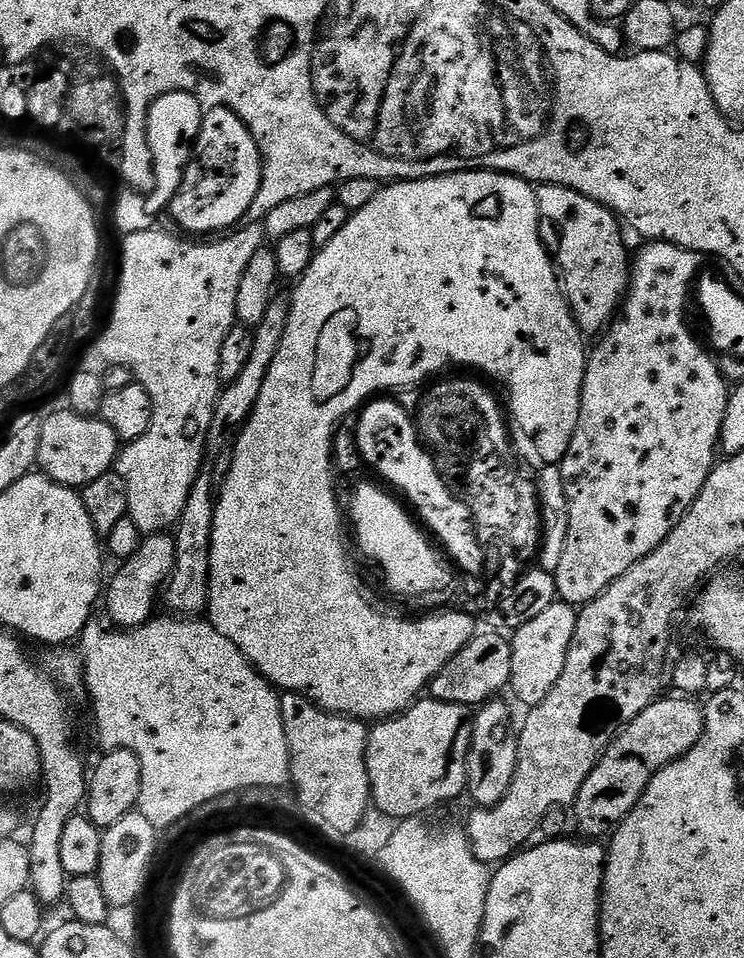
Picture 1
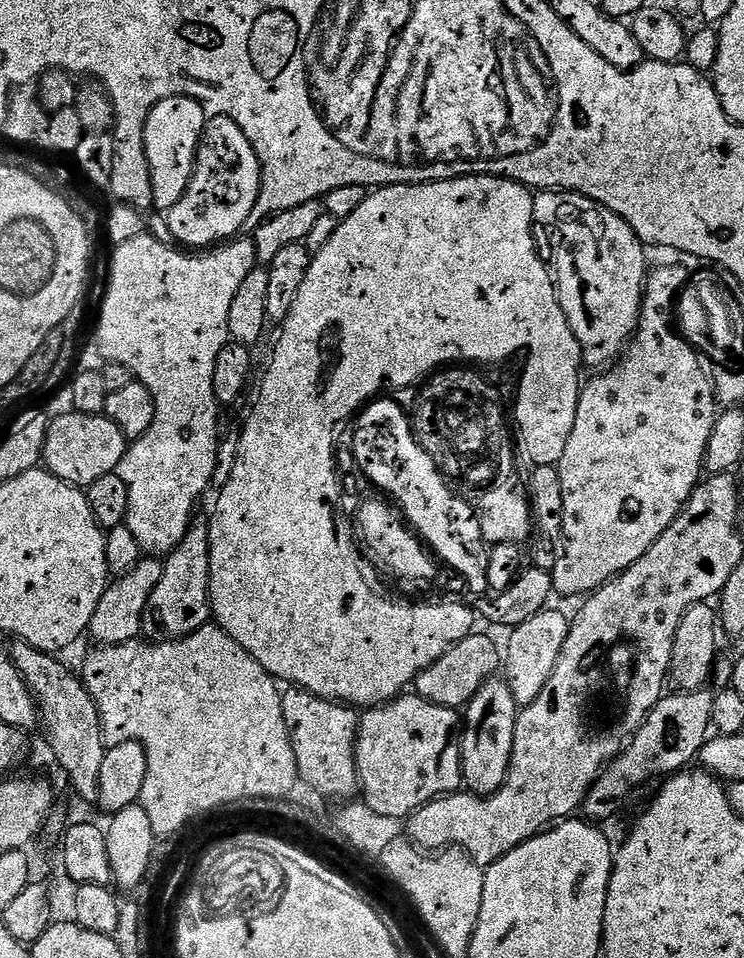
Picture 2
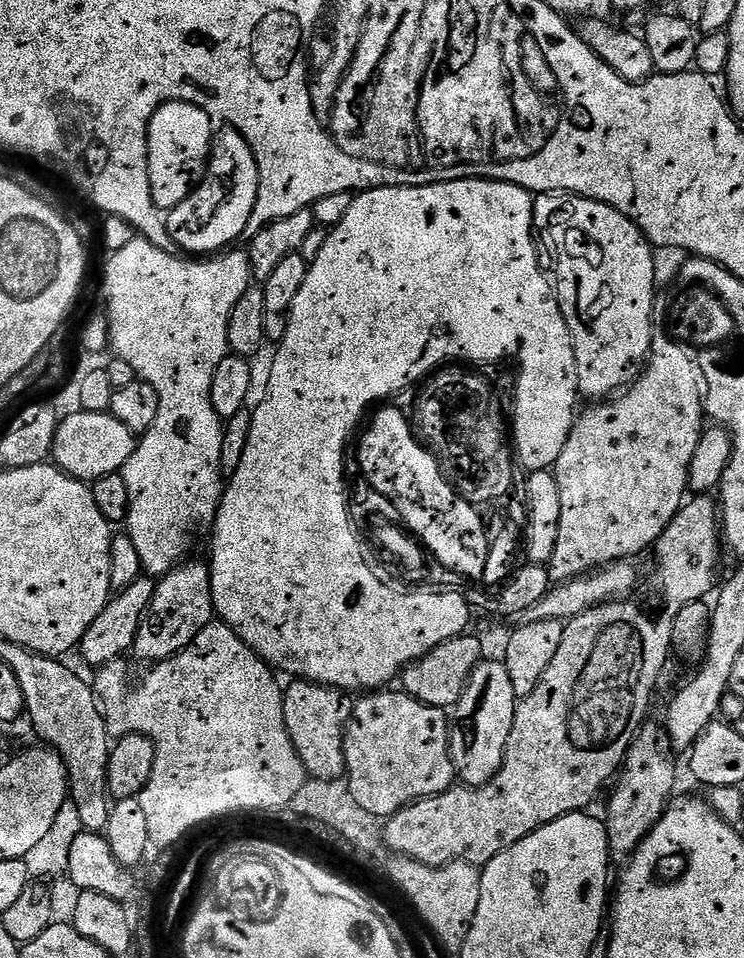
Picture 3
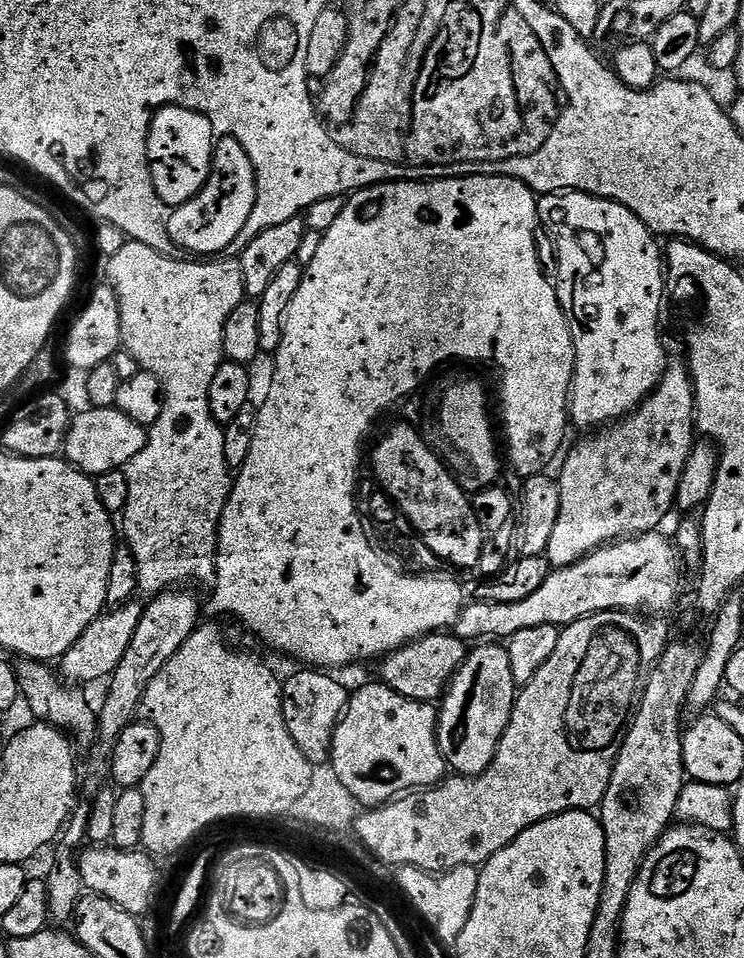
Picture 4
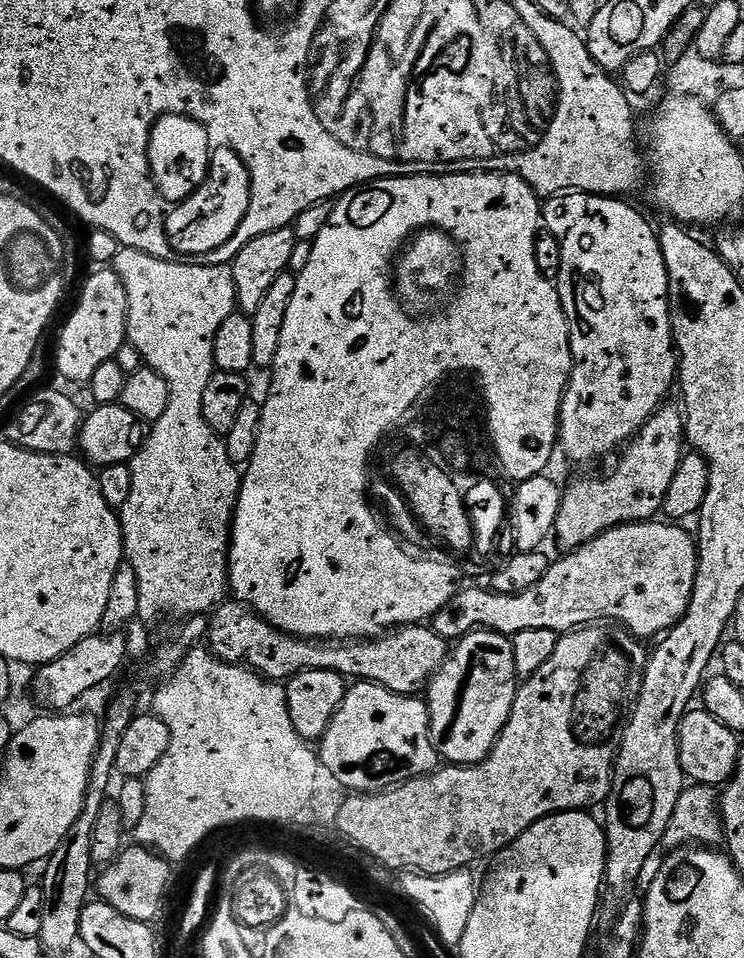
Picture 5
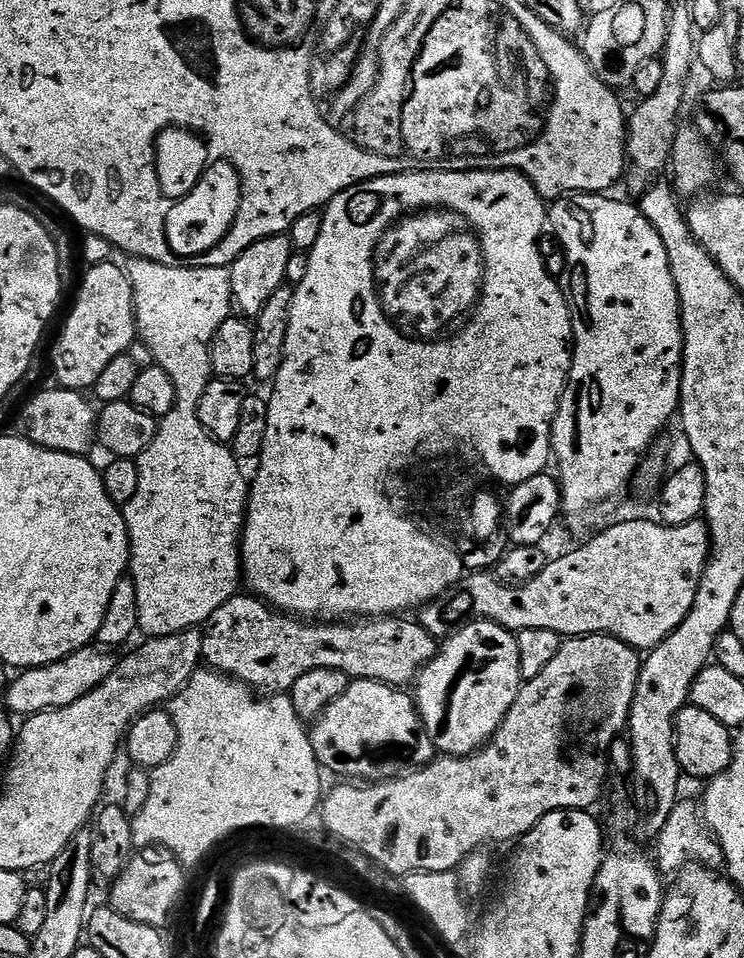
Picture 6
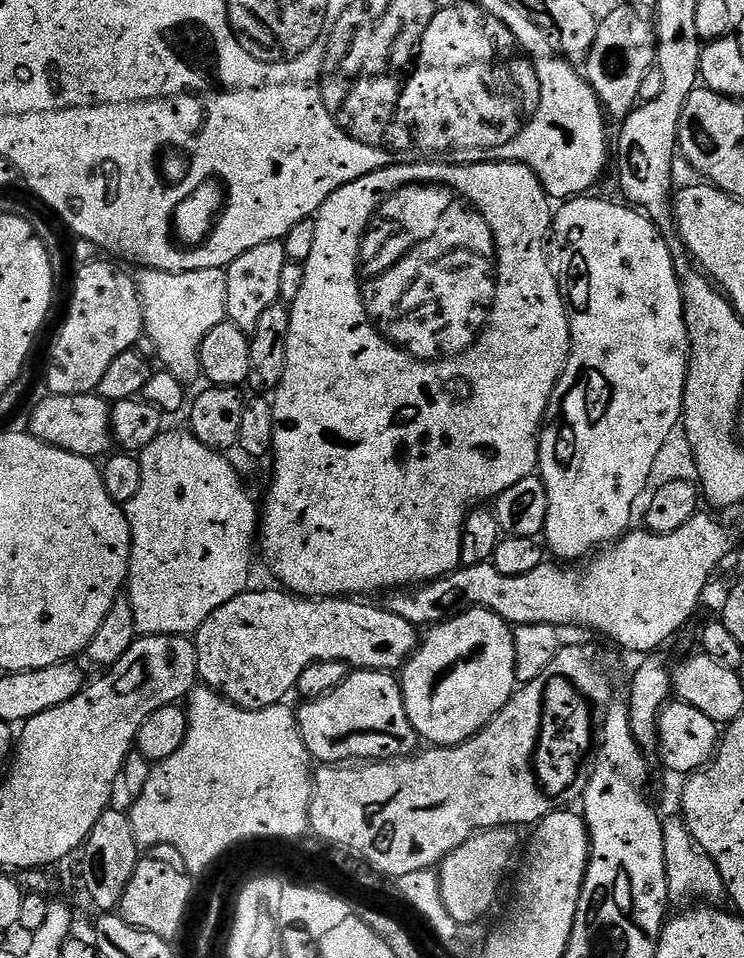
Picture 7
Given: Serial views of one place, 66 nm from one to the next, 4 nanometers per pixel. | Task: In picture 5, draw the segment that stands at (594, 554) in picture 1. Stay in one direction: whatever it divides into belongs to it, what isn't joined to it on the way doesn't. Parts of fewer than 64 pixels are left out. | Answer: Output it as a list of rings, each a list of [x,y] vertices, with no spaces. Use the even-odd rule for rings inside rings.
[[[662,406],[640,431],[628,441],[626,447],[619,453],[620,461],[616,469],[605,480],[576,480],[569,488],[563,489],[560,498],[560,513],[556,519],[554,540],[564,547],[564,550],[581,548],[596,536],[617,528],[620,524],[635,524],[648,522],[653,519],[655,512],[659,513],[664,506],[666,490],[670,490],[670,482],[674,482],[674,474],[678,474],[680,459],[686,451],[686,437],[684,434],[684,414],[679,407],[668,408]]]

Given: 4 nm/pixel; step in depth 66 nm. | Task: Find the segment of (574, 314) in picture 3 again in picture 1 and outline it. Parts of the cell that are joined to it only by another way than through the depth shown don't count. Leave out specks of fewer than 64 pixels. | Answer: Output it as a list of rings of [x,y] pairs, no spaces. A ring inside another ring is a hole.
[[[557,184],[539,185],[536,188],[536,201],[540,207],[541,217],[547,223],[549,220],[560,235],[556,252],[554,248],[554,260],[562,273],[562,291],[567,299],[568,307],[572,310],[576,325],[585,334],[603,333],[617,315],[630,283],[630,252],[628,256],[624,236],[620,233],[621,221],[609,208],[603,208],[598,202]]]

